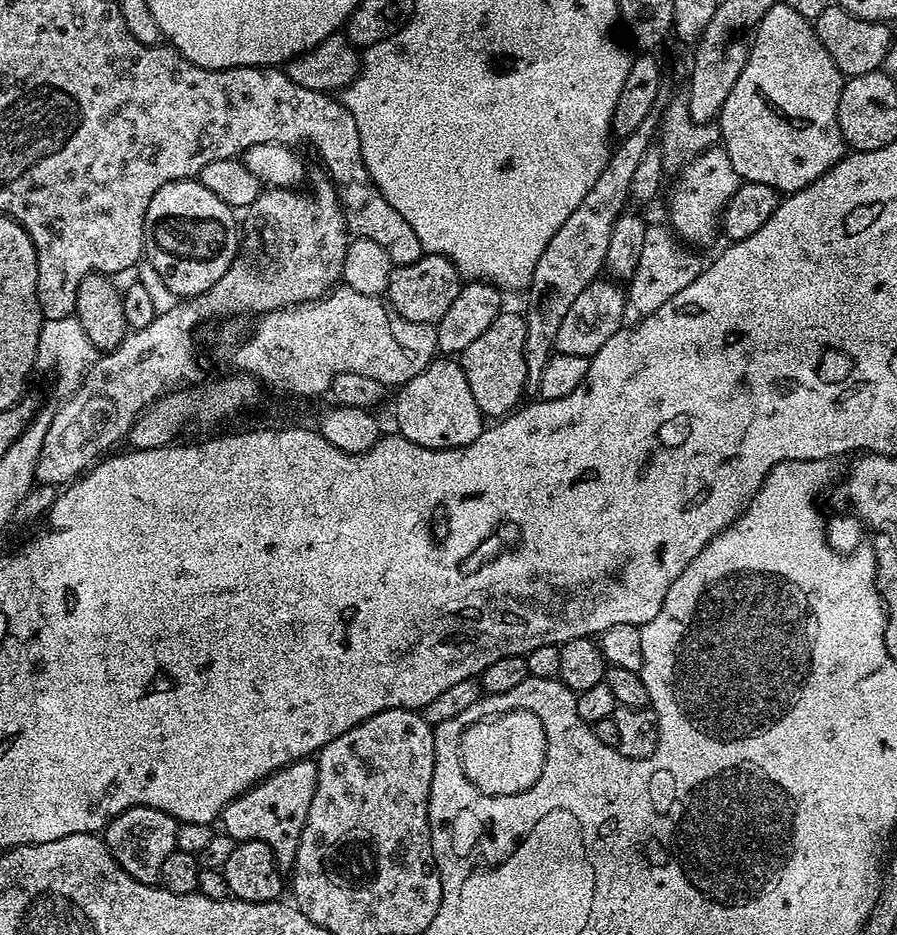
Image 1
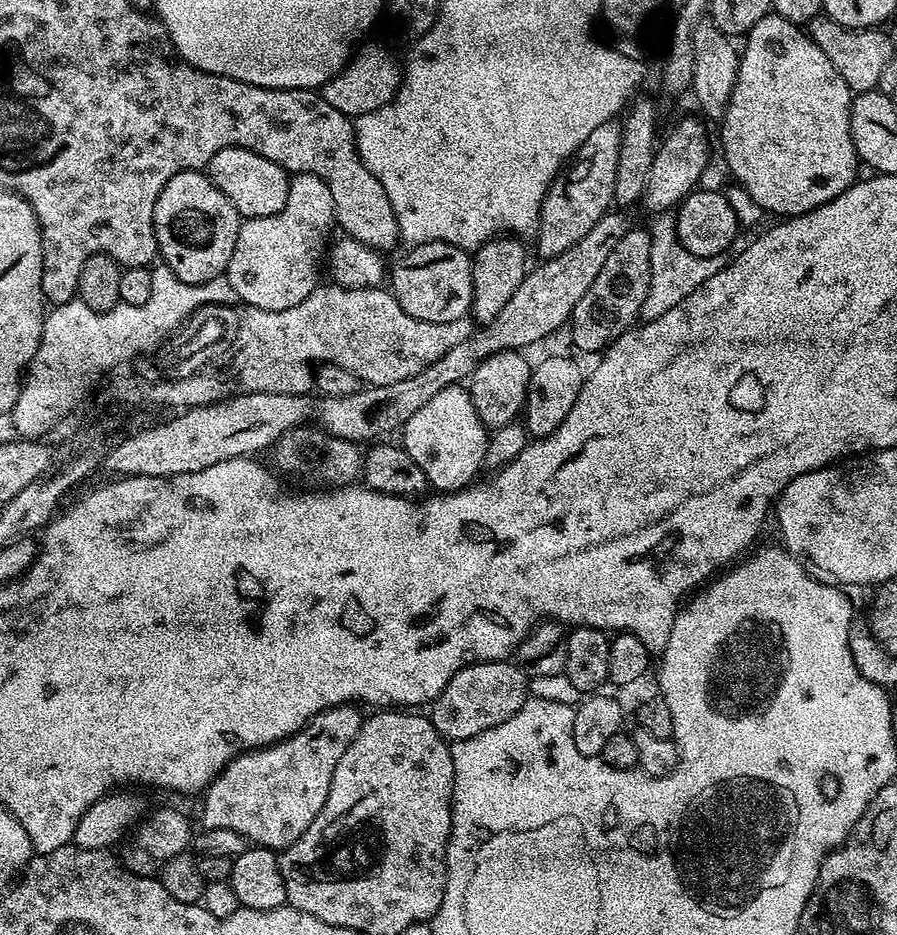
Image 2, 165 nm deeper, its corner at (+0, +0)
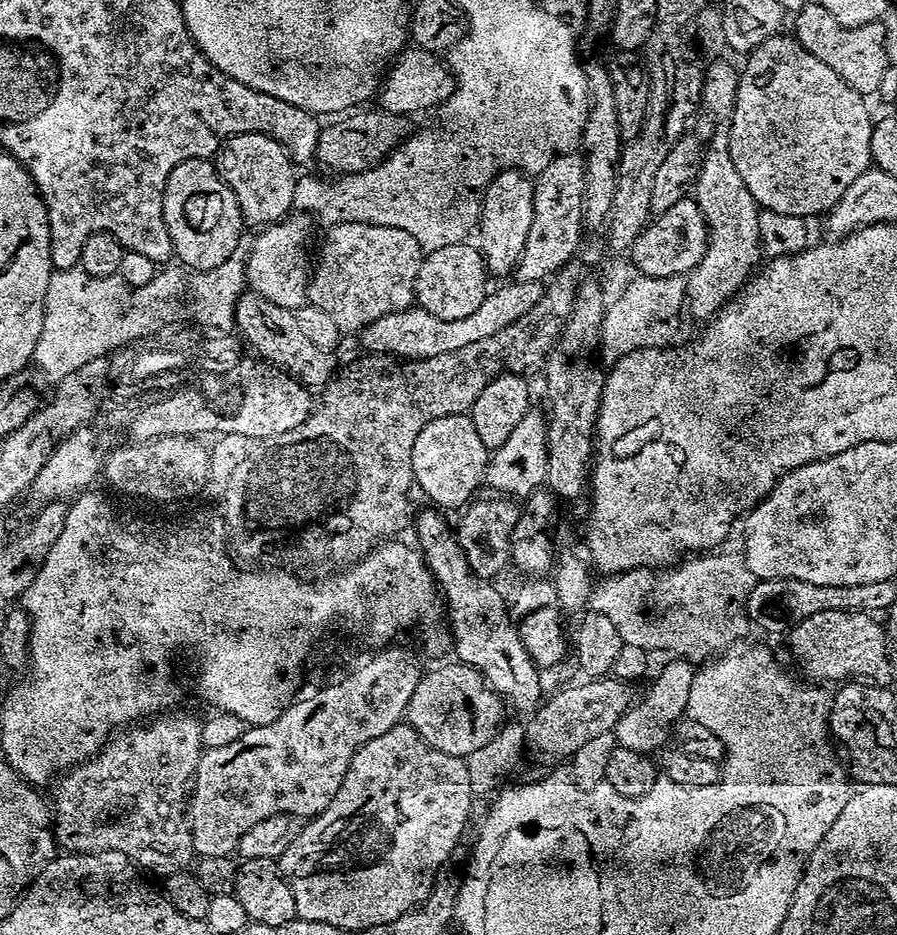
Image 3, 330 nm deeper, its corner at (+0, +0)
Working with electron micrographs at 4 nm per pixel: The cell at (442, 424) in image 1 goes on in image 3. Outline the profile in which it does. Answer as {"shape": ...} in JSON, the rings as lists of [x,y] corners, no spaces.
{"shape":[[[450,414],[446,418],[434,418],[430,422],[426,422],[426,426],[422,428],[422,434],[418,434],[417,441],[414,442],[414,458],[412,459],[412,478],[417,489],[421,488],[430,499],[433,500],[436,505],[441,509],[444,508],[457,508],[457,510],[463,509],[465,505],[469,503],[477,495],[476,487],[481,487],[484,484],[484,471],[488,465],[488,457],[490,450],[486,446],[482,446],[482,437],[478,435],[478,430],[474,430],[474,422],[472,421],[471,415],[465,414],[459,416],[458,414]]]}

